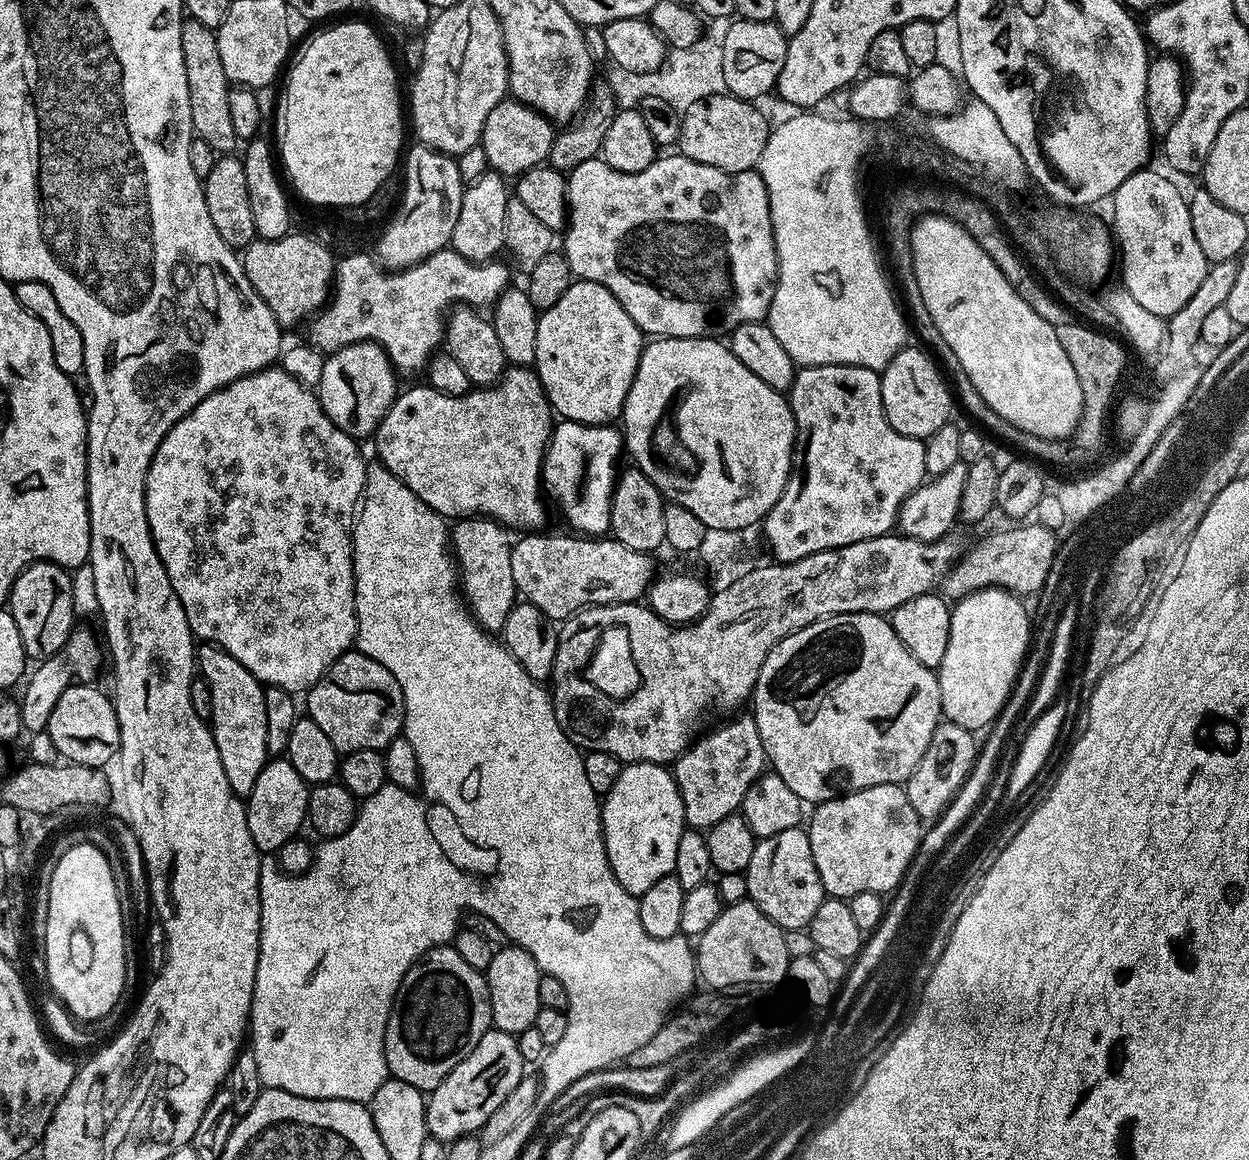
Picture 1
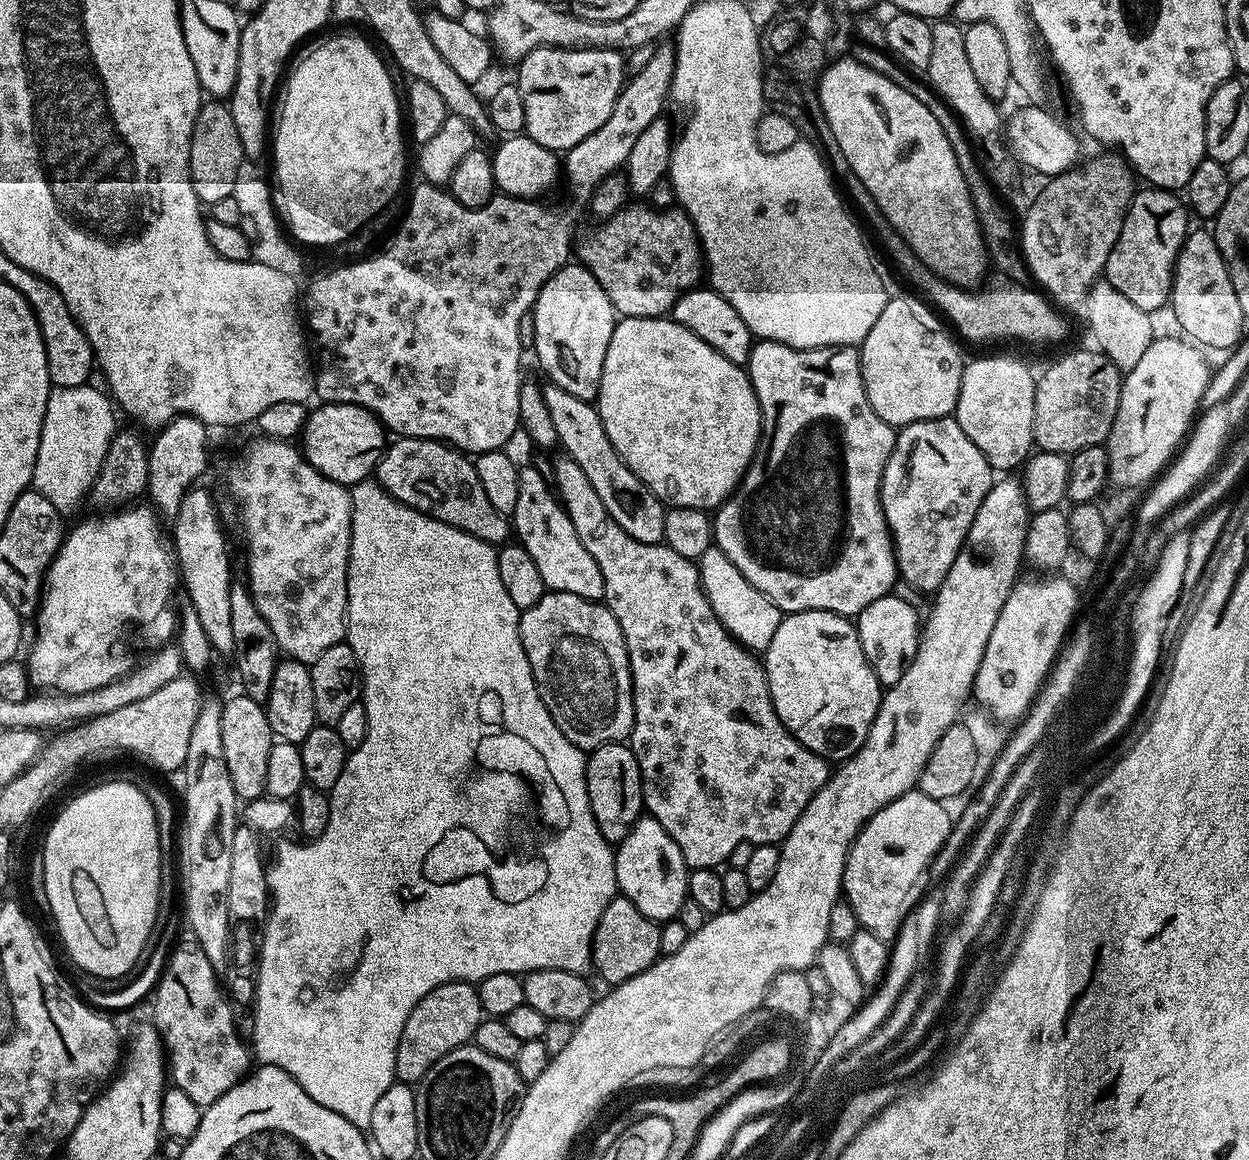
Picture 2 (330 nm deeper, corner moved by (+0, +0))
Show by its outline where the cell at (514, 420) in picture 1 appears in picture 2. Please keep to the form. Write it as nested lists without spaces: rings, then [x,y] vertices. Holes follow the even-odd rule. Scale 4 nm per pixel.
[[[321,403],[320,408],[312,408],[308,414],[308,421],[304,424],[302,433],[302,451],[304,457],[326,478],[345,486],[358,483],[359,480],[367,480],[376,471],[376,464],[386,447],[386,429],[380,420],[372,412],[367,412],[357,404],[326,404]]]

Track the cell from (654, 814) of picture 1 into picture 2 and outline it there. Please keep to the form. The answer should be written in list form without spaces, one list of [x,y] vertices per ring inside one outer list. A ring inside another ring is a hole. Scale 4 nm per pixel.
[[[641,814],[634,822],[630,834],[615,849],[616,853],[616,887],[619,895],[625,896],[646,918],[663,922],[679,917],[682,902],[688,899],[689,867],[684,863],[682,850],[662,830],[658,818]]]

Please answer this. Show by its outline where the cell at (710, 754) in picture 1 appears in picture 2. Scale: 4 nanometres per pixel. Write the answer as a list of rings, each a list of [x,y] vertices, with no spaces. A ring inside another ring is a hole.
[[[560,454],[560,457],[552,464],[550,480],[554,485],[554,491],[564,507],[564,513],[574,522],[574,530],[590,550],[590,558],[598,562],[598,570],[602,570],[602,582],[604,583],[603,603],[608,605],[610,614],[618,618],[618,626],[624,635],[626,650],[628,651],[628,665],[632,671],[632,701],[634,702],[634,722],[632,723],[632,734],[630,737],[630,747],[632,753],[636,755],[636,761],[640,767],[640,783],[644,786],[644,808],[647,815],[658,818],[662,822],[662,830],[674,838],[678,850],[682,850],[682,858],[689,869],[694,868],[714,868],[719,869],[725,863],[724,859],[731,854],[735,848],[740,848],[743,844],[755,846],[757,844],[779,845],[790,834],[794,822],[806,810],[810,798],[822,790],[822,786],[827,782],[830,775],[828,760],[825,757],[814,754],[798,738],[794,738],[786,730],[786,726],[778,718],[774,710],[774,702],[770,698],[768,689],[768,675],[764,672],[763,663],[758,659],[757,653],[747,649],[731,636],[722,626],[720,619],[714,614],[710,602],[704,593],[704,587],[700,581],[700,569],[697,561],[682,558],[670,546],[663,542],[659,544],[647,544],[638,542],[638,538],[630,538],[614,518],[602,506],[602,498],[594,491],[594,485],[590,482],[590,477],[574,462],[574,458],[567,454]]]

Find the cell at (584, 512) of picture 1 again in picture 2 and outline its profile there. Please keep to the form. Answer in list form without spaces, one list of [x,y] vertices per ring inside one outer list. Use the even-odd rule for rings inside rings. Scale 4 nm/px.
[[[520,468],[518,506],[514,506],[510,520],[514,525],[515,539],[523,548],[530,550],[530,558],[534,558],[534,563],[542,573],[542,582],[547,591],[578,594],[578,598],[603,601],[602,570],[598,570],[598,562],[590,558],[590,550],[582,546],[574,530],[574,522],[570,522],[570,518],[564,513],[564,507],[560,505],[545,473],[543,476],[536,468]]]

